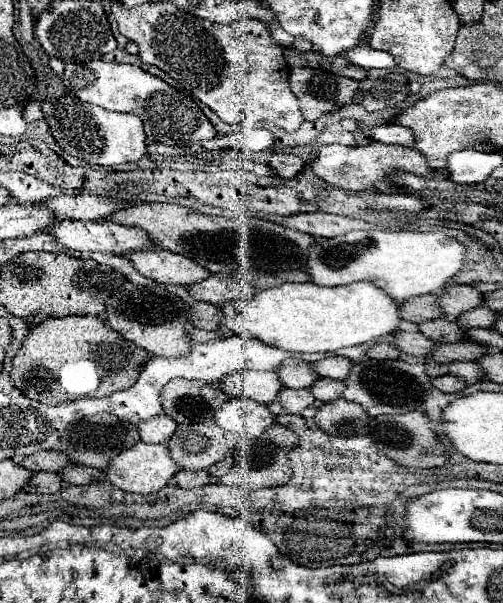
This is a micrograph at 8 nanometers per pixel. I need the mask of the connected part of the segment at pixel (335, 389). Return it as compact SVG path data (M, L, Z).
M317 379L309 387L309 391L313 393L313 397L317 401L321 401L321 403L327 403L327 401L333 401L333 399L341 397L343 389L345 389L343 381L335 381L335 379Z

